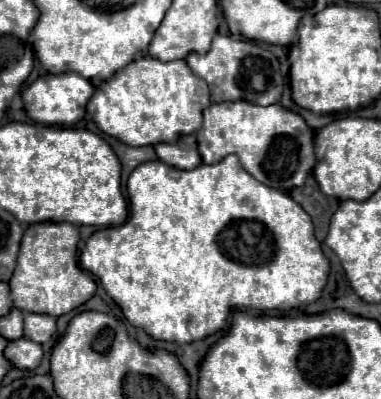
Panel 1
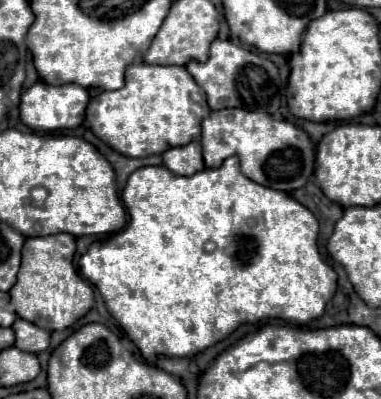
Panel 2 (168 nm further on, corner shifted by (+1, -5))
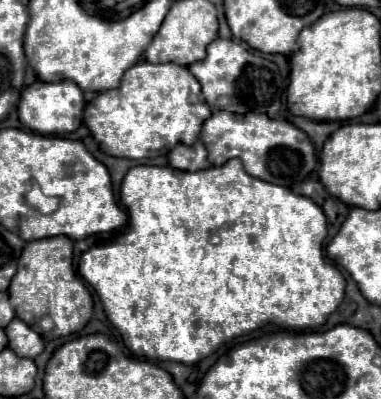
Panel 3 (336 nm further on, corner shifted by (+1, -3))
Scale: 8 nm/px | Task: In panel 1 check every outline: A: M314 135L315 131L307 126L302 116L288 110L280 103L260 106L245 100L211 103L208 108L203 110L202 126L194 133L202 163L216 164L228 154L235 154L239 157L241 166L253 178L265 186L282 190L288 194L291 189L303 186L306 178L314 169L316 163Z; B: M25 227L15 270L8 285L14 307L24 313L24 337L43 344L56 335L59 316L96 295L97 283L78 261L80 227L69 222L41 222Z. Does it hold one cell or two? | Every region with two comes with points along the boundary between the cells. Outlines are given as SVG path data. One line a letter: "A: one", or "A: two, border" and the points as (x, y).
A: one
B: two, border (24, 313), (26, 311), (49, 313), (57, 317)

